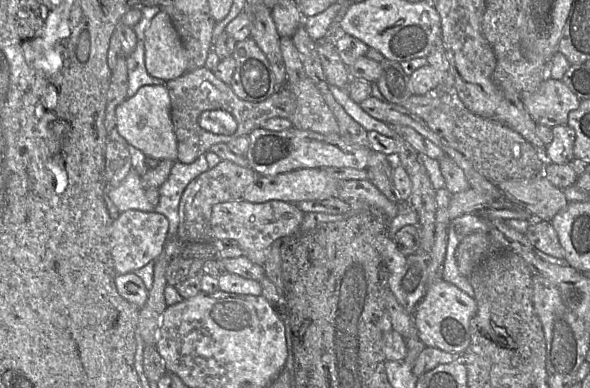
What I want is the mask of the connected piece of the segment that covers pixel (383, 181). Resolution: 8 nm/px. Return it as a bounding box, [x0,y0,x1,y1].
[368,151,399,204]

